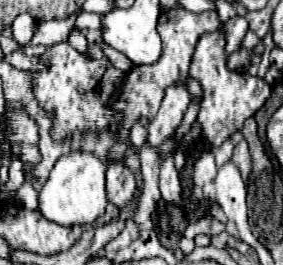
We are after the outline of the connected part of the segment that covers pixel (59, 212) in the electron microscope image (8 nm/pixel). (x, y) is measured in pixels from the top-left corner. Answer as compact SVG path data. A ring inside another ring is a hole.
M74 151L58 159L54 165L46 185L38 195L38 211L52 223L72 227L72 225L86 225L94 223L106 209L106 189L104 189L104 173L106 165L98 161L92 153Z

